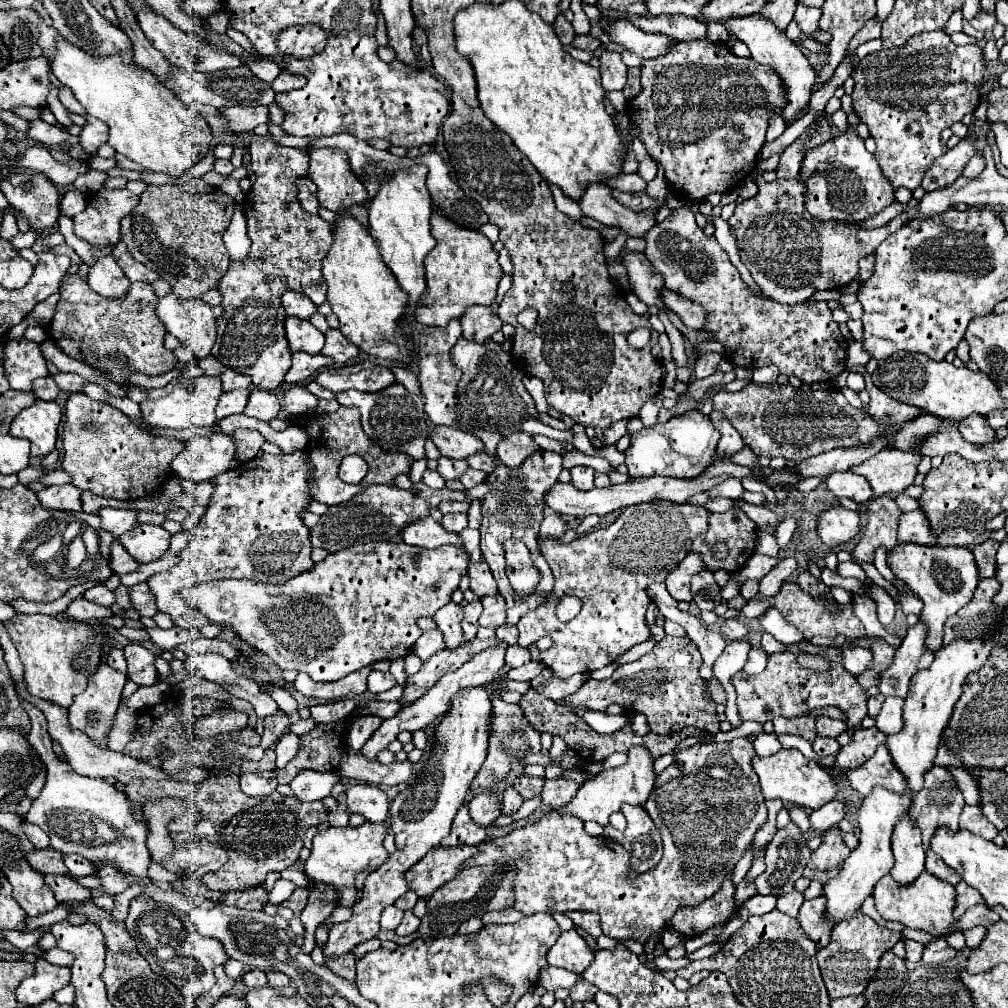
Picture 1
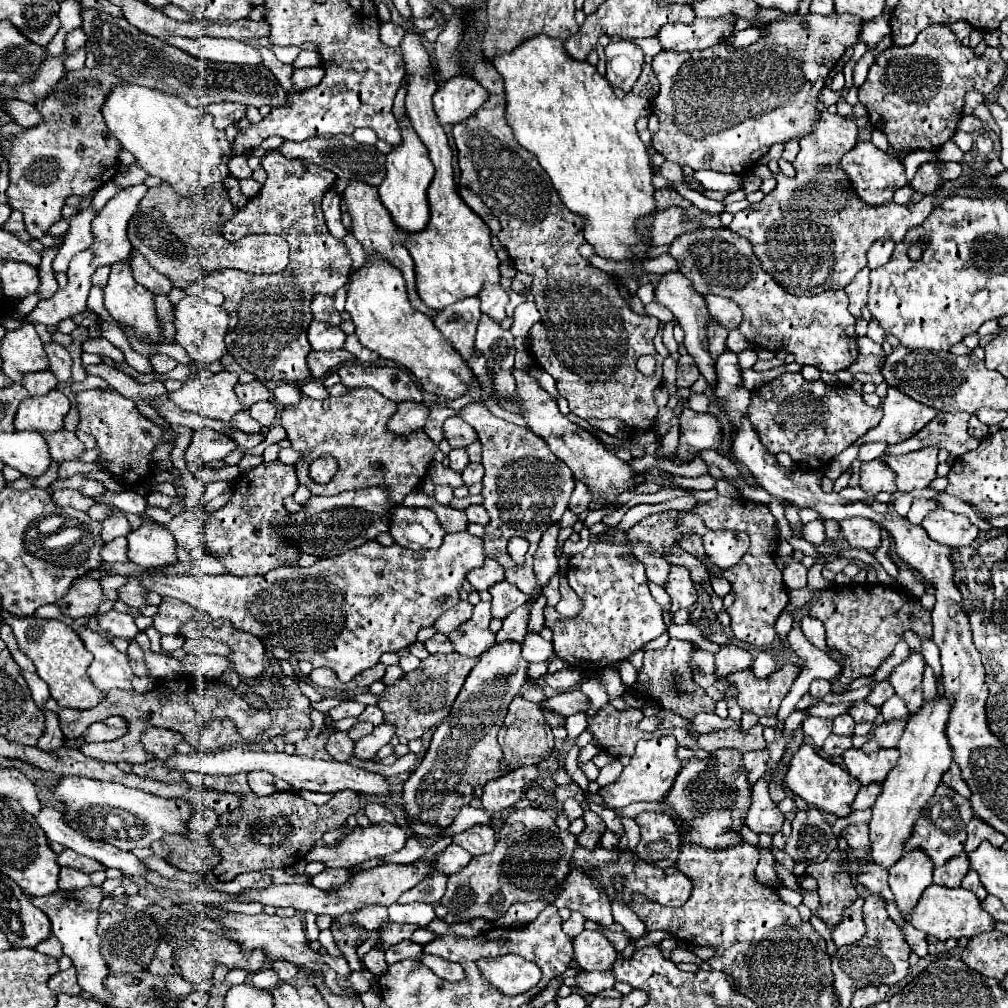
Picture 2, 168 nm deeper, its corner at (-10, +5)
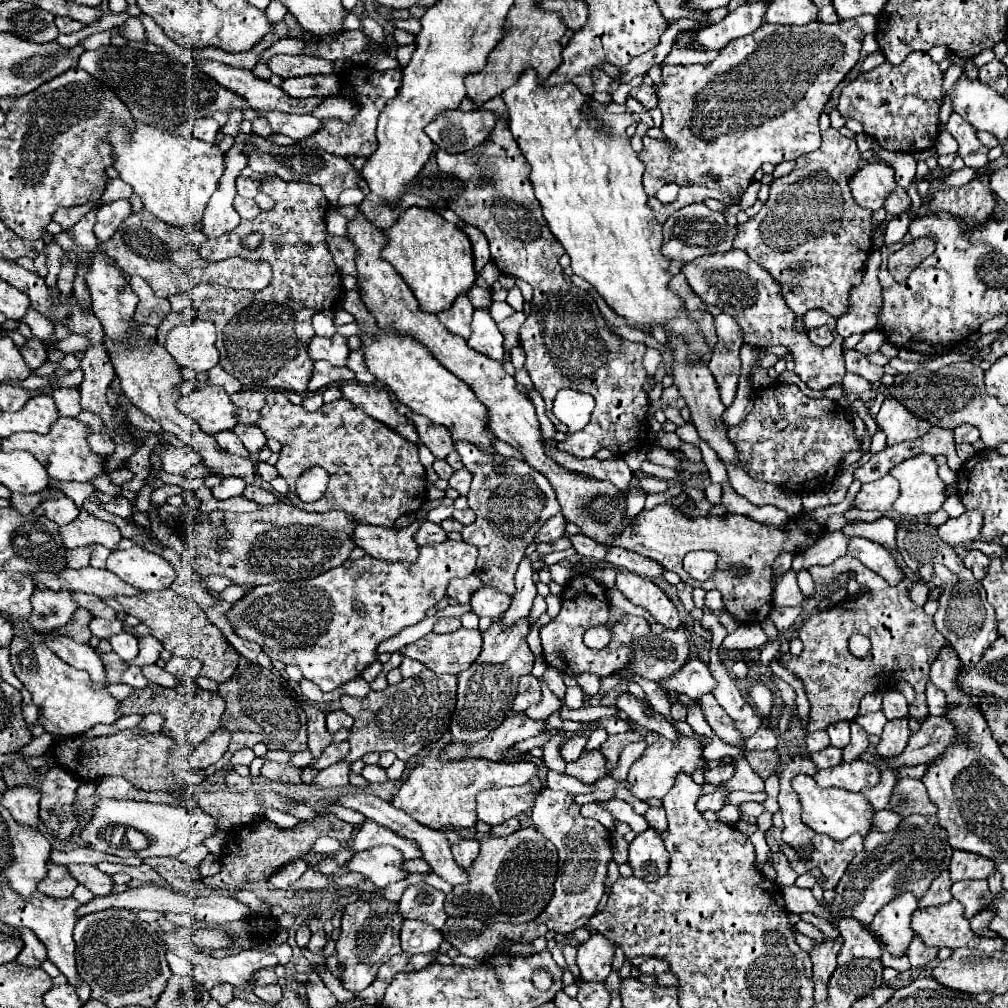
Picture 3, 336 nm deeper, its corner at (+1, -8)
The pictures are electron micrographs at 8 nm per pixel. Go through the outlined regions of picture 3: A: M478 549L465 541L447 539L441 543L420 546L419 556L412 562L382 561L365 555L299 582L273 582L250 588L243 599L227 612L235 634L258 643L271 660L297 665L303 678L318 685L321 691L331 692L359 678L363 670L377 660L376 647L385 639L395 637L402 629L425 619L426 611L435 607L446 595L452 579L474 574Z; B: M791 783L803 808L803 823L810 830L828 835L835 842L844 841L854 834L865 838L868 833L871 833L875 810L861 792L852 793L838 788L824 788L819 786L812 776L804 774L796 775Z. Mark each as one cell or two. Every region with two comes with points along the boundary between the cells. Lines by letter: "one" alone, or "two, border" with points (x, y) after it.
A: one
B: one

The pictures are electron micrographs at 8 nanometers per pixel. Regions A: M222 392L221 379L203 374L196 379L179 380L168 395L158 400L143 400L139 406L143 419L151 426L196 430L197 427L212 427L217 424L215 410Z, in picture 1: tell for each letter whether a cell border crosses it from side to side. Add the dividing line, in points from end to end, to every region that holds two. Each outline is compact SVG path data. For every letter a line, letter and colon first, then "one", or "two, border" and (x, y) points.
A: one

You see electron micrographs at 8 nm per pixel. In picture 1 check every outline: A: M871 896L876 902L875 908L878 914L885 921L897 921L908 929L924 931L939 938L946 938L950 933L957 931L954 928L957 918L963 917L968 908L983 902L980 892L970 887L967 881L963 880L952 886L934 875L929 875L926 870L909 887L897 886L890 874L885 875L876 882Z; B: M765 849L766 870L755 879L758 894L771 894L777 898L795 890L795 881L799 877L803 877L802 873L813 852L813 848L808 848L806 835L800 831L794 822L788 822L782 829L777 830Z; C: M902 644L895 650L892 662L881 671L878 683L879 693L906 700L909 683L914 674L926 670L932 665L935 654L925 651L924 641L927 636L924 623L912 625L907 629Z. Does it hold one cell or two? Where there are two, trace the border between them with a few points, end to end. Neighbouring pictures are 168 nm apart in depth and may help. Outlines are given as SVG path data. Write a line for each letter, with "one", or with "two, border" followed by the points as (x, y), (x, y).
A: two, border (955, 886), (956, 897), (953, 913), (957, 917)
B: one
C: one

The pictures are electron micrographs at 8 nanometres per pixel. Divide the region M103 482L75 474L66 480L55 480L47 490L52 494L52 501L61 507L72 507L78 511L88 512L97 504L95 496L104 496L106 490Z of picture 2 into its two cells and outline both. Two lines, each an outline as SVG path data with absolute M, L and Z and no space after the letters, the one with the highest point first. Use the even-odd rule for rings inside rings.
M75 474L75 476L66 478L66 480L55 480L48 486L47 490L51 493L53 490L65 488L78 490L78 492L84 494L84 496L89 496L91 498L95 496L104 496L107 491L103 482L94 479L90 480L84 477L84 474Z
M57 489L51 492L52 501L61 507L72 507L78 511L88 512L90 507L97 504L94 498L84 496L84 494L73 489Z

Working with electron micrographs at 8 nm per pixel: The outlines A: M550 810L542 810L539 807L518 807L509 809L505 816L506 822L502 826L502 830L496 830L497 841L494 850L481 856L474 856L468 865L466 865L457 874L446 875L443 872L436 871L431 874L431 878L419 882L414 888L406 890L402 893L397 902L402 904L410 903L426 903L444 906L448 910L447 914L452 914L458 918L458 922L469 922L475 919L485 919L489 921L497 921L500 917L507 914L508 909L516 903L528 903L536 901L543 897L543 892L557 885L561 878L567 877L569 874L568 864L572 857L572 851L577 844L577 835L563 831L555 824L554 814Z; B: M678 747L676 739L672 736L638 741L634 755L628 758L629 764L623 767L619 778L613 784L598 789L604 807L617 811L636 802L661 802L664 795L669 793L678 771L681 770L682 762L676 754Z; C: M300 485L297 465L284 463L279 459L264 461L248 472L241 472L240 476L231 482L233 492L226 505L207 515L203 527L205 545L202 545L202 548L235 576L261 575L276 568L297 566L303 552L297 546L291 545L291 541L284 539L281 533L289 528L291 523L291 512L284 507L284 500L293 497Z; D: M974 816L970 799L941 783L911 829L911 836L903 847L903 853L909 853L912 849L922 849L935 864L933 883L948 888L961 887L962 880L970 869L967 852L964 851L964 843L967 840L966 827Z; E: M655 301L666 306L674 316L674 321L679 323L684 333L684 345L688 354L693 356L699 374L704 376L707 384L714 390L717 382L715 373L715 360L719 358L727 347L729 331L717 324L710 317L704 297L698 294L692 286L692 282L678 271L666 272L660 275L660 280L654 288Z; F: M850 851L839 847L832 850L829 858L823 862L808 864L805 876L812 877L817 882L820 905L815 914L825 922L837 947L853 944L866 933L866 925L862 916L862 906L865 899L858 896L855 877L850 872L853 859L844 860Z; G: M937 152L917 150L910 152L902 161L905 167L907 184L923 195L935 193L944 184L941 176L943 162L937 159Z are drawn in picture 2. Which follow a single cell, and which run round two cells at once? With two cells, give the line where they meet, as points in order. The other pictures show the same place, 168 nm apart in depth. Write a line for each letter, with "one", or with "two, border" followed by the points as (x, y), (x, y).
A: two, border (447, 875), (445, 891), (440, 902)
B: one
C: one
D: two, border (965, 852), (954, 855), (942, 865), (935, 866)
E: two, border (710, 318), (706, 327), (706, 339), (709, 355), (714, 361)
F: two, border (859, 897), (842, 911), (841, 917), (829, 928)
G: two, border (936, 159), (923, 163), (916, 170), (909, 184)

